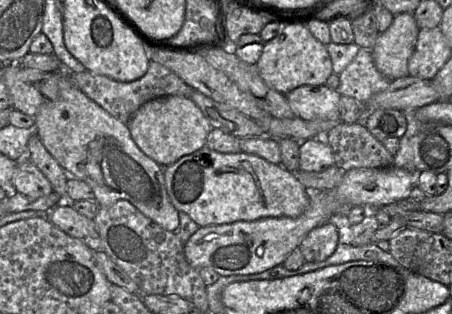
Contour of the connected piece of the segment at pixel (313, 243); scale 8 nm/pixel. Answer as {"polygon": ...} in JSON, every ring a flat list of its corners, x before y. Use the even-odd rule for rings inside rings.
{"polygon":[[329,221,312,229,301,241,298,248,306,262,320,262,331,256,338,244,338,227]]}

